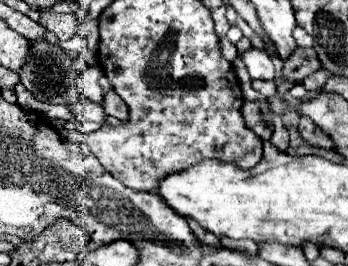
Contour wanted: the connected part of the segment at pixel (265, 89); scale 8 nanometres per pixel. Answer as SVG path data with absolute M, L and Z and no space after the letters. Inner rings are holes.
M252 80L252 88L266 94L266 96L274 96L276 94L276 82L274 80Z

